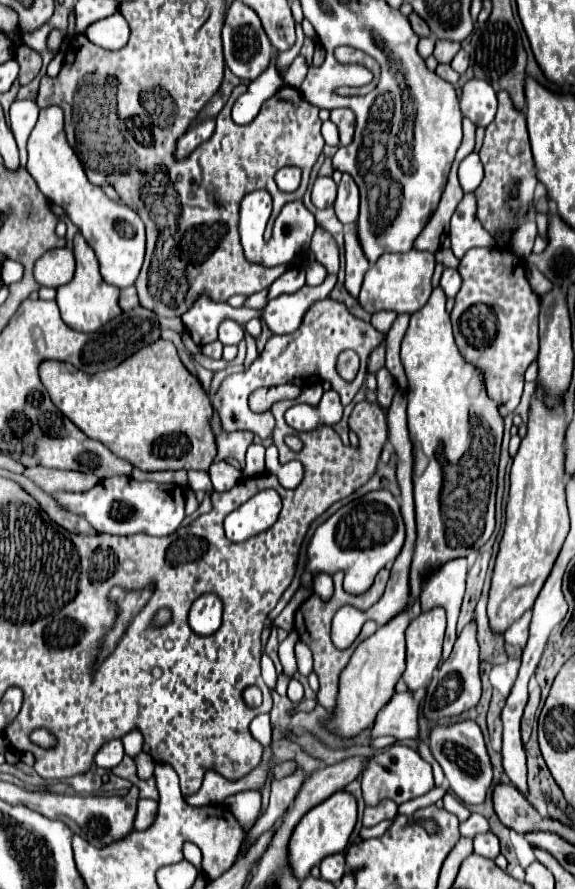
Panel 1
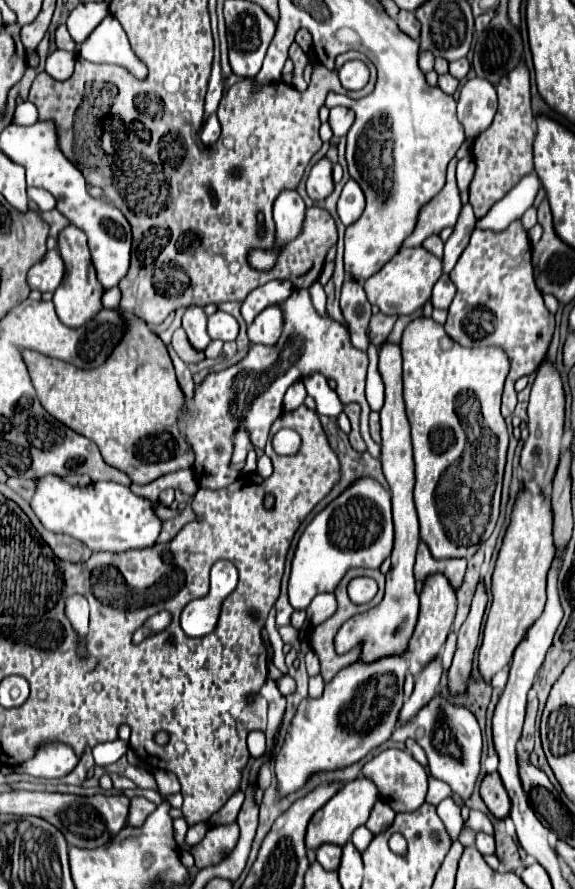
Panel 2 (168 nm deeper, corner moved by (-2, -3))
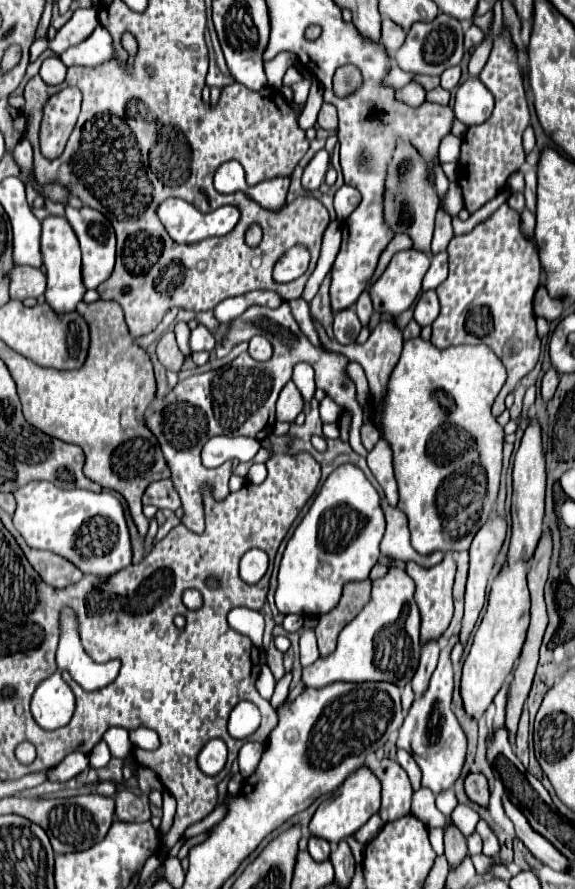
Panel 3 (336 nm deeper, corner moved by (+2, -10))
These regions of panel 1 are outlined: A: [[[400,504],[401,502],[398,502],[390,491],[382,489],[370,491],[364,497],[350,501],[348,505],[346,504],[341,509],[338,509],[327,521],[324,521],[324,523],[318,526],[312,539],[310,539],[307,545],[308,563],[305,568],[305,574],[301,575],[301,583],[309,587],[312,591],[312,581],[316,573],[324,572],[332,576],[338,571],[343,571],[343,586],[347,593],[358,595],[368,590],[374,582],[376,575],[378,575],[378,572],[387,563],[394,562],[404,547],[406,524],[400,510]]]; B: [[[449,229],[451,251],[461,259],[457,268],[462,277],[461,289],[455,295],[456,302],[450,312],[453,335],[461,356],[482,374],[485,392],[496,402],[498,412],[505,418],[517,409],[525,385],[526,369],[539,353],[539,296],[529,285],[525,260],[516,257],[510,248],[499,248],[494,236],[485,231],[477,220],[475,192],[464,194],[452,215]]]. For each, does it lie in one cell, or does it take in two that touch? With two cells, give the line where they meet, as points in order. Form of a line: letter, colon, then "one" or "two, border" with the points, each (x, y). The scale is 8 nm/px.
A: one
B: two, border (498, 248), (476, 246), (471, 248), (461, 259)

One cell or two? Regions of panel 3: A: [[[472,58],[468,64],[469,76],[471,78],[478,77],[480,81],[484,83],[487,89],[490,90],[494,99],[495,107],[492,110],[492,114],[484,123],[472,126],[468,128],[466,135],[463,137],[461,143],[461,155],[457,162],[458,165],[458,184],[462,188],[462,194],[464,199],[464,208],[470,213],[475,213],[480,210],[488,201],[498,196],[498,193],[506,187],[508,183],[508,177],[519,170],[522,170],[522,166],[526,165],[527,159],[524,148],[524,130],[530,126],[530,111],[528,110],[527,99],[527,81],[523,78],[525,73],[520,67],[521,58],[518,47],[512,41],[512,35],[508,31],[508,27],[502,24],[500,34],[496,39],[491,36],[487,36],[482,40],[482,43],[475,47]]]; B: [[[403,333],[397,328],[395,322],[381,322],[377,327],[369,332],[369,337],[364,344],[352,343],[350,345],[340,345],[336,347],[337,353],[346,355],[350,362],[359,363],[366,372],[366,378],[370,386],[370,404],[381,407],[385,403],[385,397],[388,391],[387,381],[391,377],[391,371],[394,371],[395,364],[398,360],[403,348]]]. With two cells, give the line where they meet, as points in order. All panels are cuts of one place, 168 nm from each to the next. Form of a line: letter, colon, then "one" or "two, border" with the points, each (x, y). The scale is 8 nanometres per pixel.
A: two, border (493, 39), (487, 60), (478, 76)
B: one

